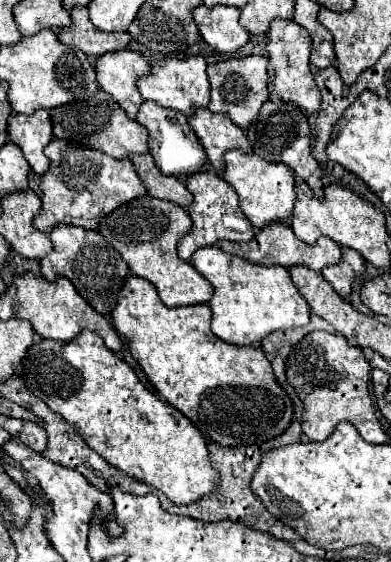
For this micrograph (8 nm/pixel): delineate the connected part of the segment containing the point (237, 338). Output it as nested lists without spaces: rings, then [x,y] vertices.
[[[205,246],[193,252],[191,264],[203,274],[211,286],[211,332],[237,346],[259,346],[265,334],[273,330],[287,330],[305,326],[309,322],[309,306],[289,278],[289,270],[283,266],[261,266],[245,258],[231,256],[217,246]]]

